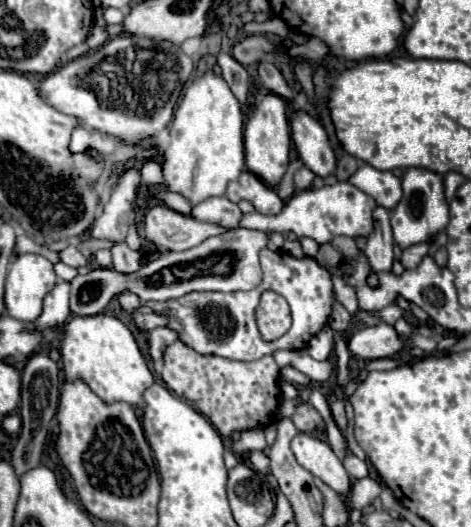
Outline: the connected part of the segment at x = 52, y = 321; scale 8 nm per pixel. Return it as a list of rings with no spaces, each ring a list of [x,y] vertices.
[[[59,282],[53,288],[53,292],[49,292],[49,296],[45,296],[43,312],[31,324],[35,326],[37,332],[43,332],[47,328],[65,324],[69,314],[71,314],[71,310],[69,310],[69,282]]]

